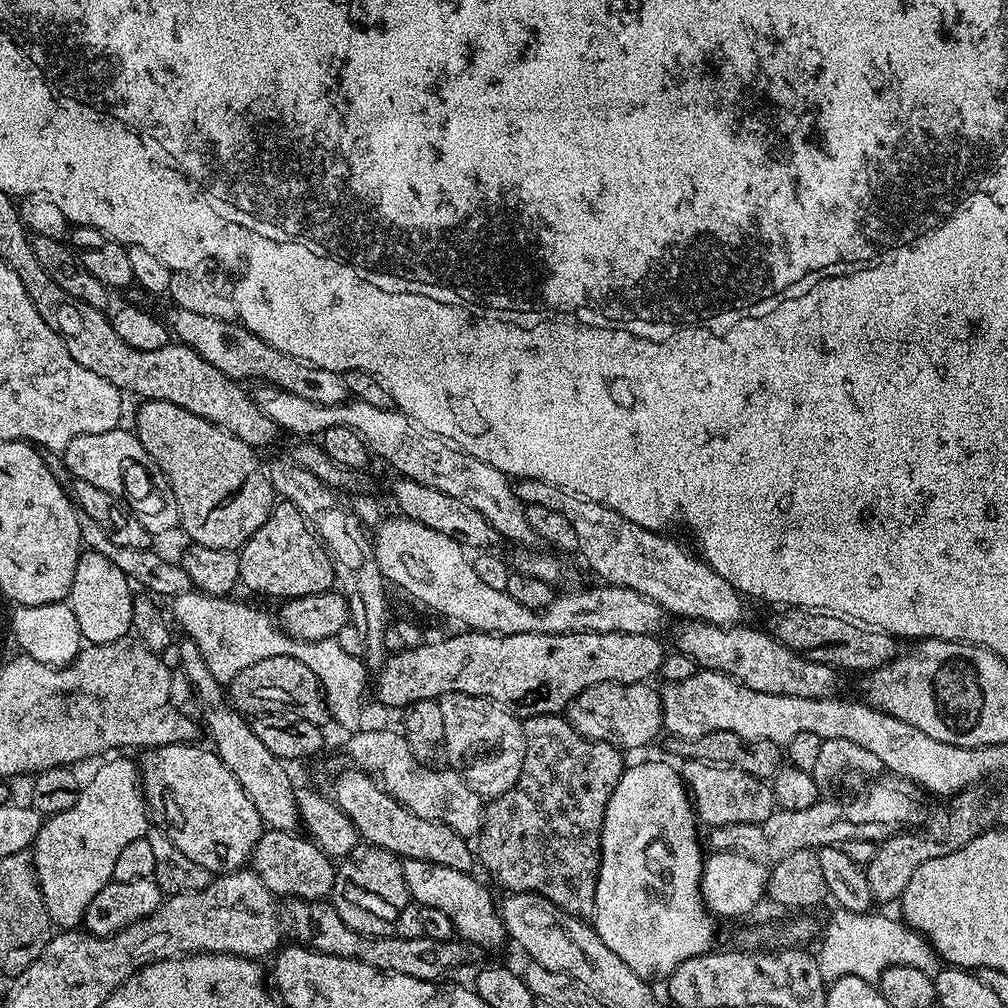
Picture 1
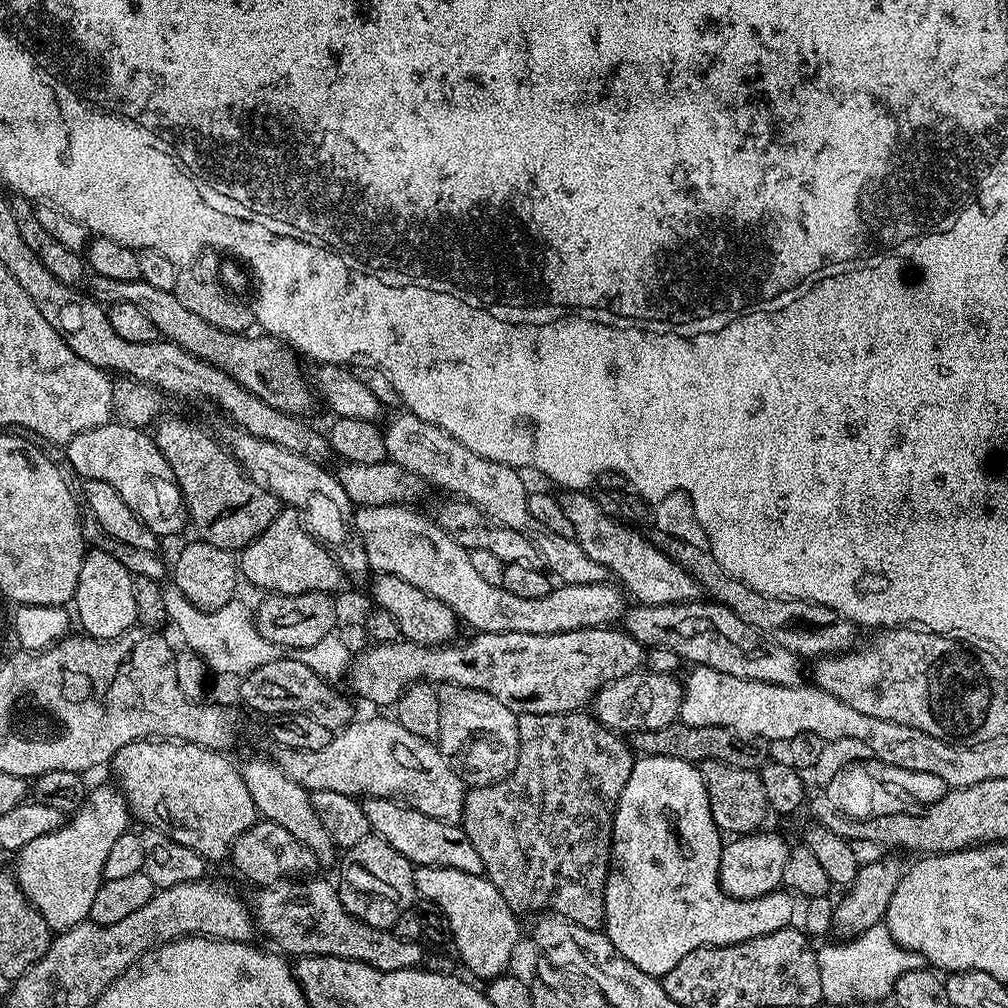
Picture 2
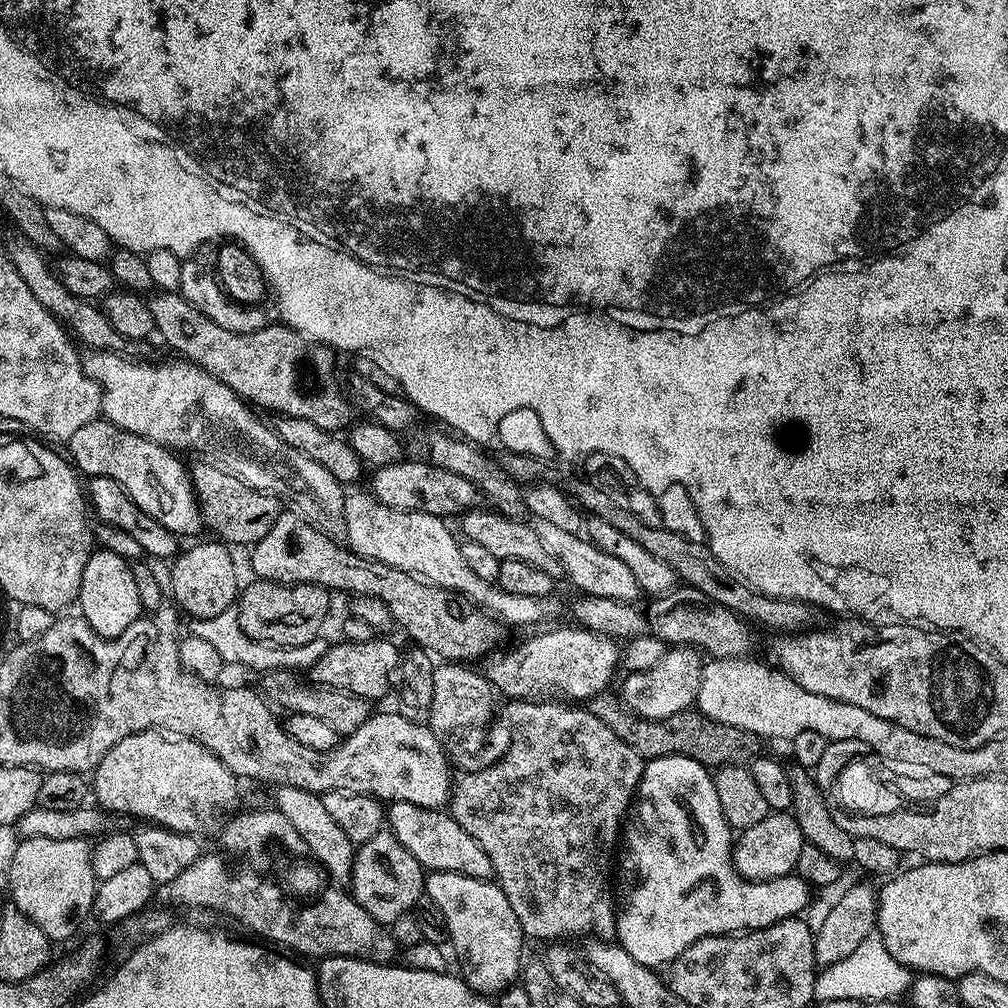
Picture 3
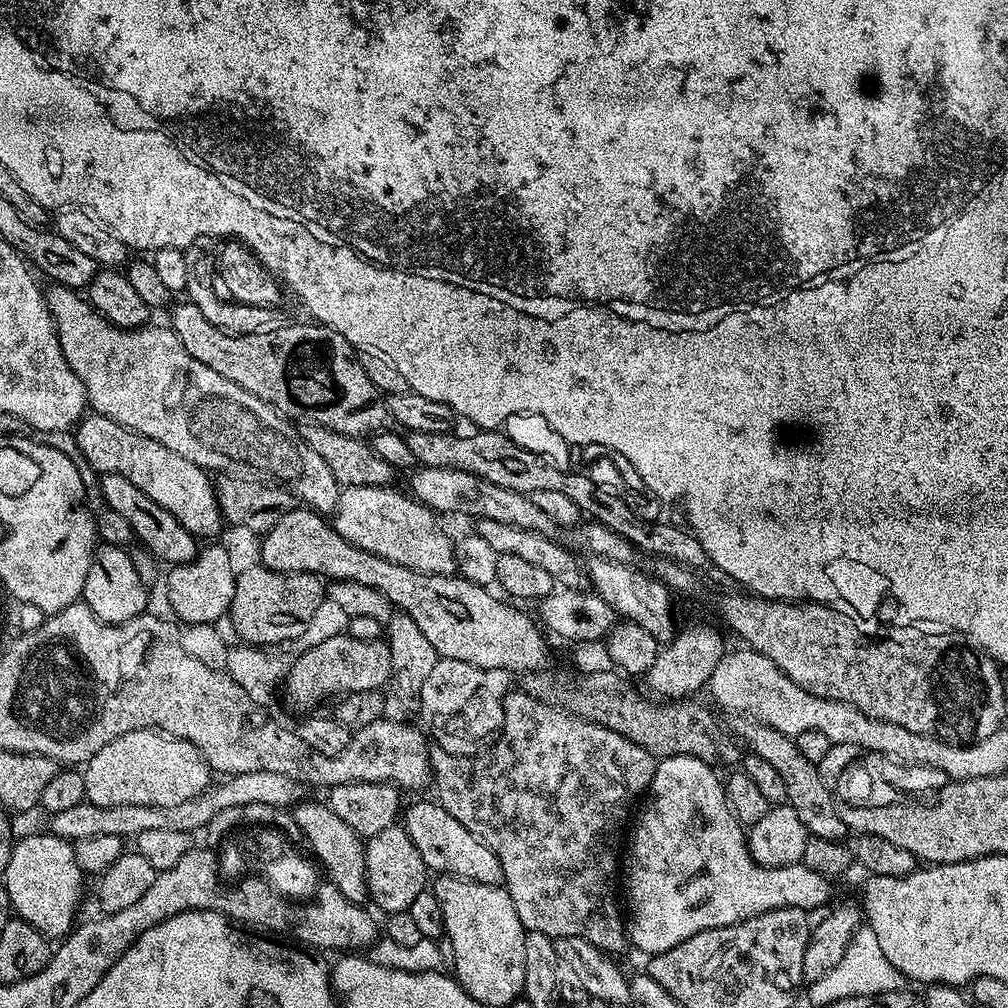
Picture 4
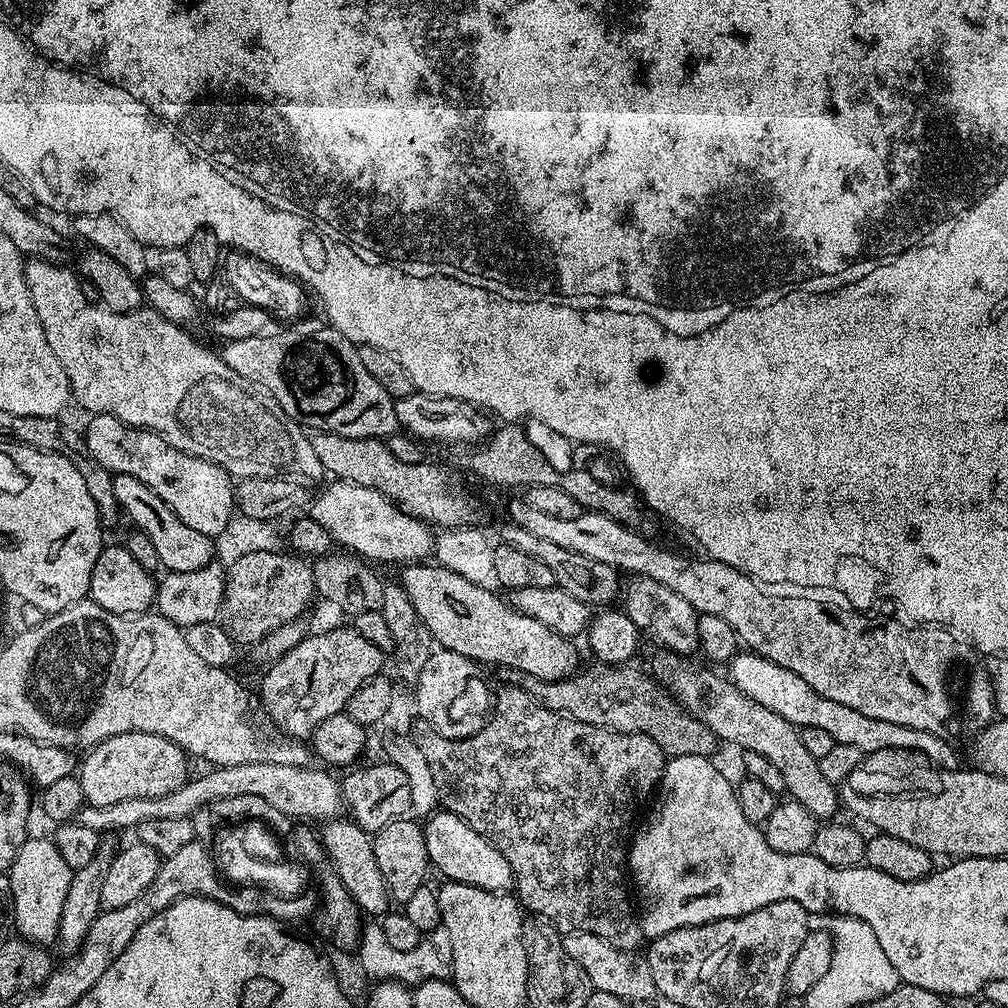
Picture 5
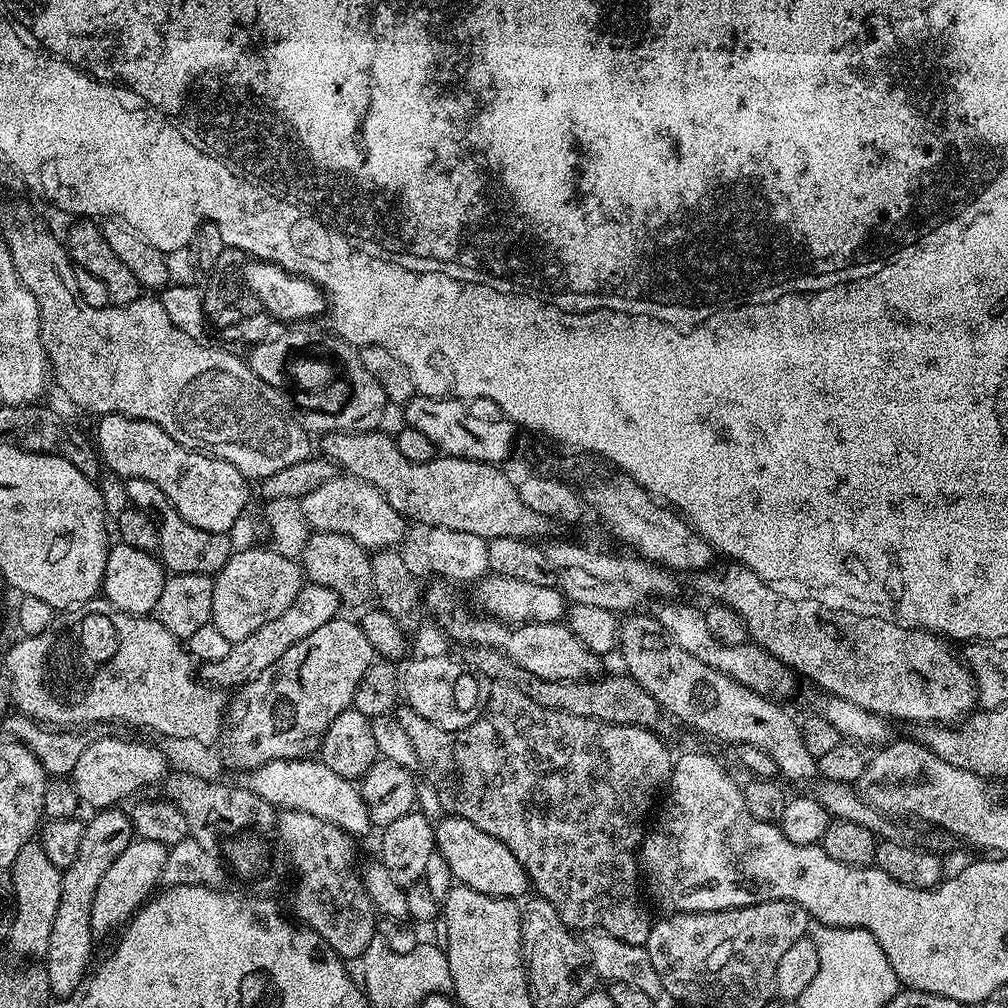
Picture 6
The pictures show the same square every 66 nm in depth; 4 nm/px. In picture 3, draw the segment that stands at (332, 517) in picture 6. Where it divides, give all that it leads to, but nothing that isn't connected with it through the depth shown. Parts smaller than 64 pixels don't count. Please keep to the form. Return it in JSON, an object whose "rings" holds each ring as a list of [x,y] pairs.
{"rings":[[[371,491],[356,492],[344,497],[344,517],[346,526],[344,536],[347,547],[365,556],[368,560],[377,560],[386,566],[419,576],[425,584],[439,588],[449,588],[458,592],[465,600],[472,601],[477,608],[499,620],[505,626],[513,624],[516,628],[528,628],[531,624],[540,624],[543,620],[552,620],[560,612],[559,595],[546,598],[525,598],[518,594],[506,594],[496,584],[487,584],[466,566],[462,558],[461,541],[457,533],[447,528],[445,521],[434,514],[396,510],[378,502]]]}

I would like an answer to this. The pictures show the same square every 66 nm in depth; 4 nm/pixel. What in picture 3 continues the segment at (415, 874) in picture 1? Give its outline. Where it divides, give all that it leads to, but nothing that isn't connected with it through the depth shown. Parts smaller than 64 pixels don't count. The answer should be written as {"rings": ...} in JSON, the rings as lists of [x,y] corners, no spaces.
{"rings":[[[429,871],[424,878],[424,895],[429,896],[442,909],[442,914],[446,914],[448,940],[456,951],[457,962],[460,963],[459,975],[471,988],[481,996],[492,998],[513,987],[521,979],[526,937],[520,929],[518,914],[514,914],[514,909],[510,907],[510,898],[506,898],[499,884],[491,879],[479,880],[457,872]]]}

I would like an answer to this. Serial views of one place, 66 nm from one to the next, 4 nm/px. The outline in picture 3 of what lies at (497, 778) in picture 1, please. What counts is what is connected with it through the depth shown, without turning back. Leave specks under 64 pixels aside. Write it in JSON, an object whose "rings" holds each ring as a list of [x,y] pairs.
{"rings":[[[444,662],[433,667],[434,698],[426,723],[443,744],[445,753],[451,754],[454,760],[456,755],[457,762],[465,764],[465,769],[479,770],[486,764],[480,752],[488,751],[489,761],[498,762],[510,746],[512,732],[507,719],[496,717],[493,685],[488,683],[487,676],[472,668],[475,667],[460,662]]]}

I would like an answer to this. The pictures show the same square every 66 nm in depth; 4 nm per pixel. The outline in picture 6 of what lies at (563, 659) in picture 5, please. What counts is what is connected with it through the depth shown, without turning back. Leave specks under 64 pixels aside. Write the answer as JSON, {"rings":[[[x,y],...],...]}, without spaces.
{"rings":[[[448,582],[427,585],[422,596],[425,609],[436,619],[436,624],[452,640],[457,640],[463,646],[478,648],[496,648],[504,652],[522,670],[530,670],[530,674],[538,674],[543,680],[591,680],[601,675],[601,657],[591,652],[579,640],[567,623],[558,624],[505,624],[495,616],[471,612],[464,605],[464,600],[455,592]]]}

